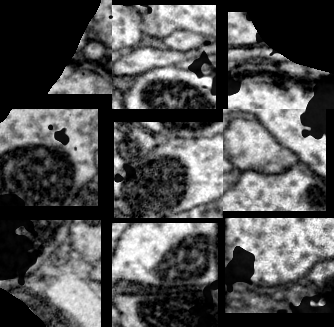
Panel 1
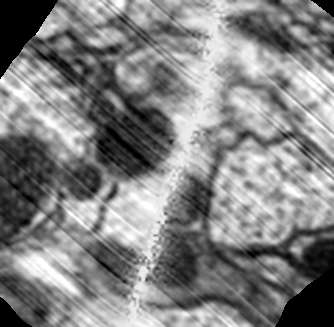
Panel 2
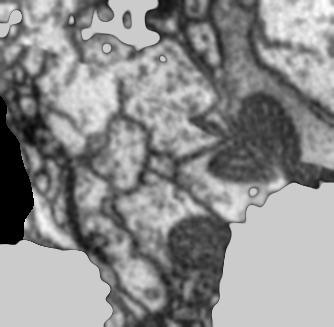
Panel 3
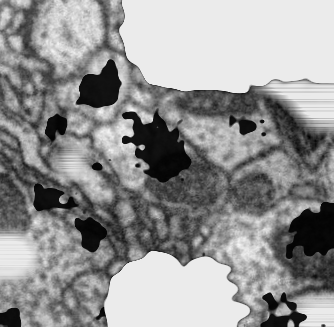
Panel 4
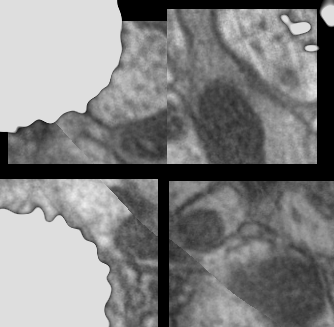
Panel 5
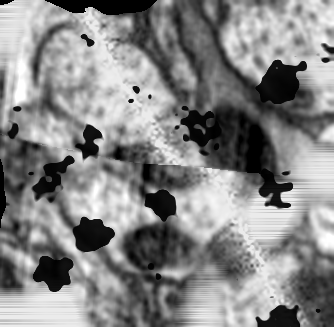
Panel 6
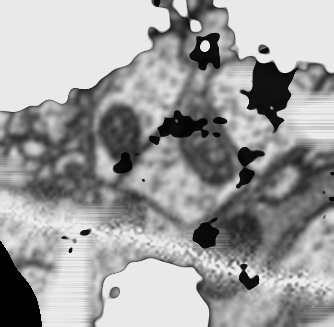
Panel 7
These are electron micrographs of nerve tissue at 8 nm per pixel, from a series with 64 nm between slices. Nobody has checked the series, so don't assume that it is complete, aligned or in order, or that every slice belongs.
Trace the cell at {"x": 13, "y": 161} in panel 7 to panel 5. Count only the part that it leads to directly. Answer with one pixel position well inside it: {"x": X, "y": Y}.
{"x": 119, "y": 326}

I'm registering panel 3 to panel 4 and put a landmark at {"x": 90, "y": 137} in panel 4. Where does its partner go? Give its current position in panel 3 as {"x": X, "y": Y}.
{"x": 104, "y": 203}

